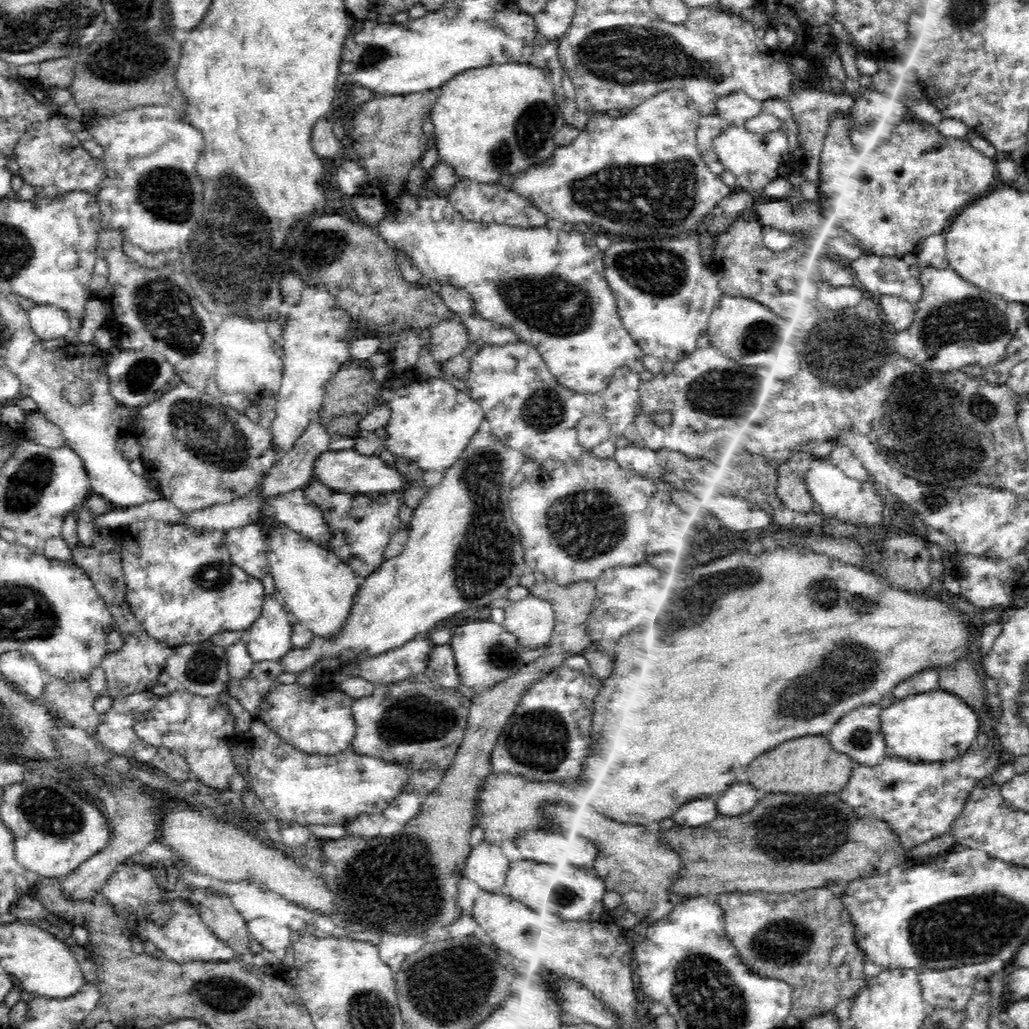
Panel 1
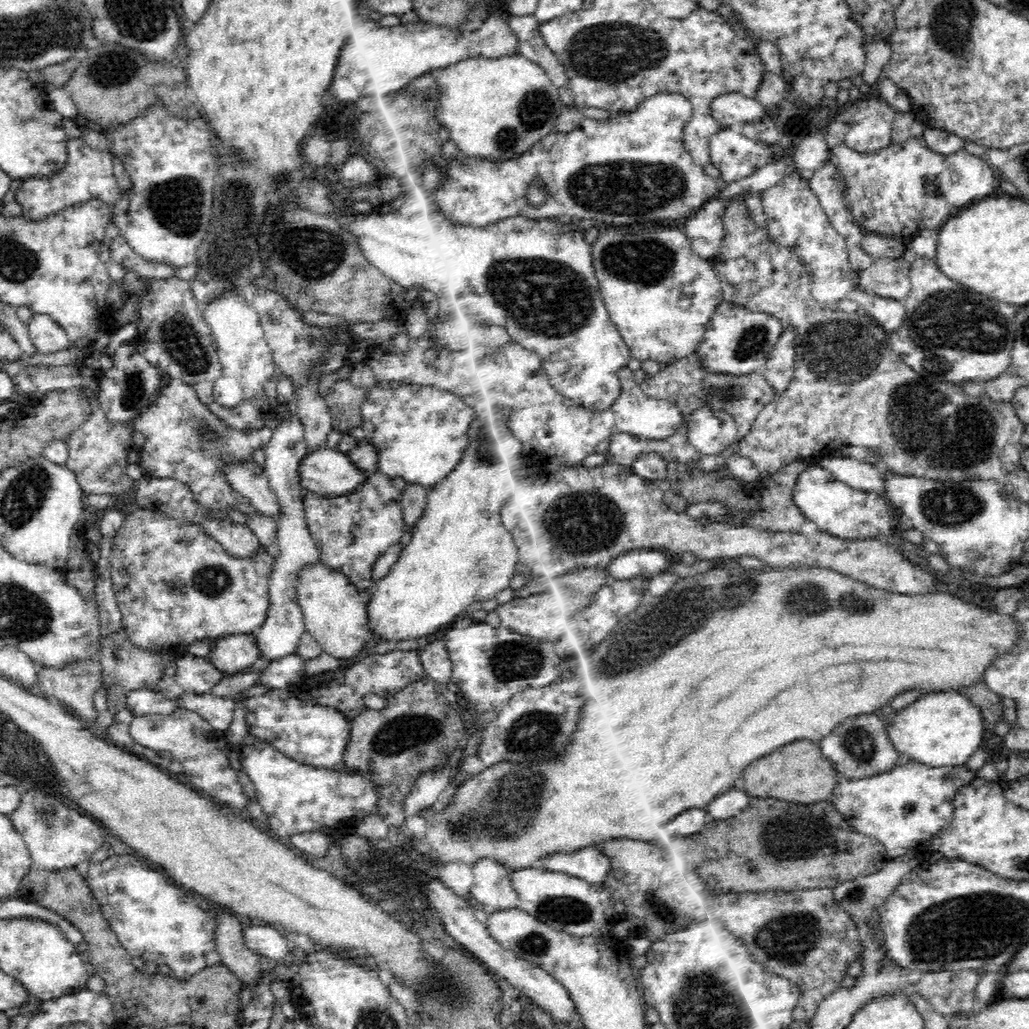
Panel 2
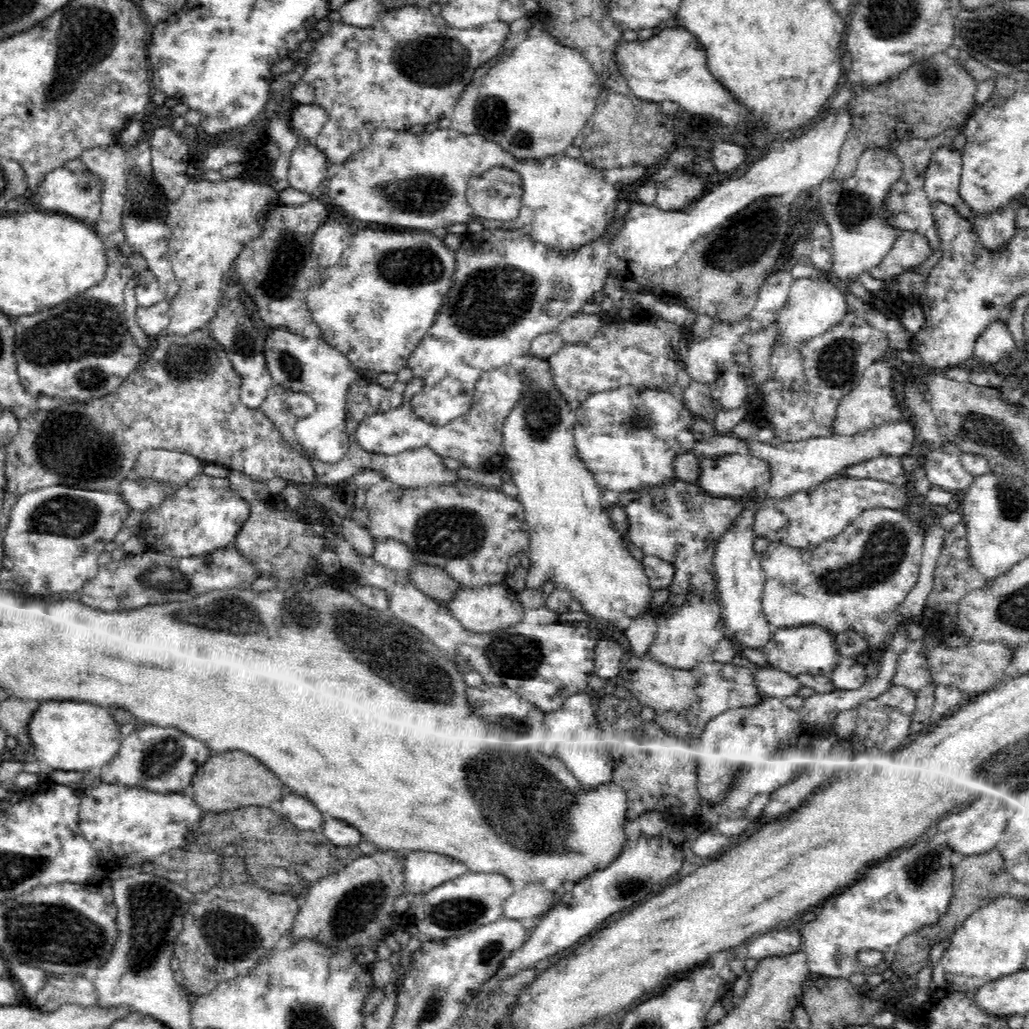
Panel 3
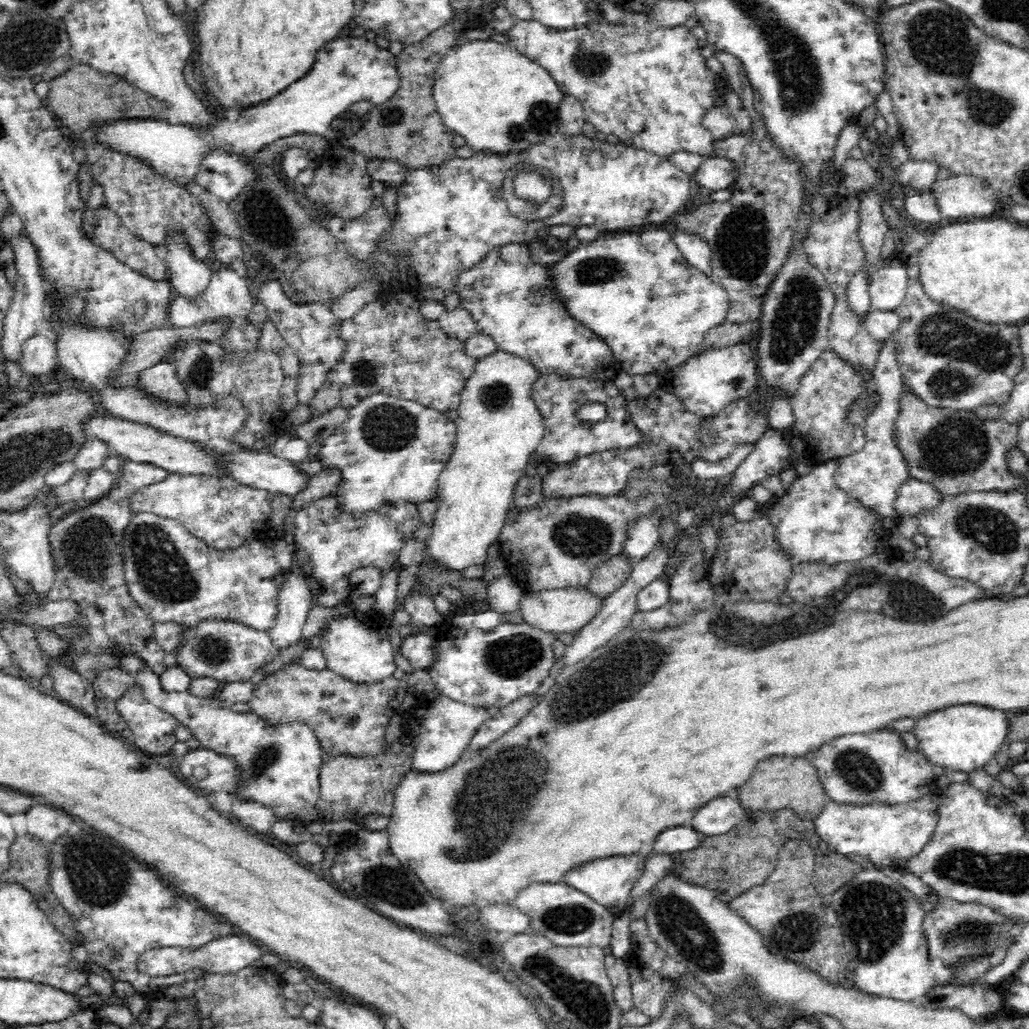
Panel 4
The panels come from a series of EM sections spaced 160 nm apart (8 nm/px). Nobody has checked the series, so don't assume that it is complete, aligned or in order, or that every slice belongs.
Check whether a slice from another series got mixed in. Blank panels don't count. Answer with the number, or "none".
none

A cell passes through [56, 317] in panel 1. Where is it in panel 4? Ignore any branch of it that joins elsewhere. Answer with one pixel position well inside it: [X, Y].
[38, 356]

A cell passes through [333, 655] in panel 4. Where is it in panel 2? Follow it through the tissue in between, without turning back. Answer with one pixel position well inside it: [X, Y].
[335, 610]

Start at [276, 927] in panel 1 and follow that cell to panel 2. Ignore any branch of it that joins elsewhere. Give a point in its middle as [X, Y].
[269, 941]

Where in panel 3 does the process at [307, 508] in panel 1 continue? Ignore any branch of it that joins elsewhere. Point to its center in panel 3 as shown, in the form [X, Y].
[795, 466]

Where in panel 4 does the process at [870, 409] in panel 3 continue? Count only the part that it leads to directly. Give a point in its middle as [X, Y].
[160, 382]

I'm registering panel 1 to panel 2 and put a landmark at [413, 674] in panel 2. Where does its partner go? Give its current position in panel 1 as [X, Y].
[410, 673]

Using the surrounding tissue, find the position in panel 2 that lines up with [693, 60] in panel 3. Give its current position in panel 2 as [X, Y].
[342, 63]

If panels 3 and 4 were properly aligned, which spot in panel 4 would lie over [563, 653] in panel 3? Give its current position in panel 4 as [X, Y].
[470, 652]

